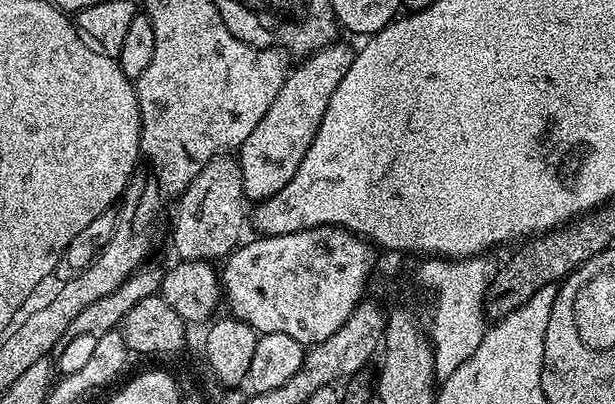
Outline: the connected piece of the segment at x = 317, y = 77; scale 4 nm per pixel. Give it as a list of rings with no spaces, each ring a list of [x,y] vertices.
[[[341,44],[325,45],[308,54],[302,60],[305,62],[286,76],[279,95],[275,95],[275,103],[267,107],[267,115],[259,119],[255,131],[251,131],[239,146],[243,187],[250,202],[264,201],[266,197],[275,195],[275,191],[287,187],[295,171],[299,171],[299,163],[303,163],[303,155],[307,155],[307,147],[311,147],[319,131],[327,103],[331,95],[335,95],[335,87],[339,87],[343,75],[347,75],[347,67],[351,67],[355,56],[354,46]]]

